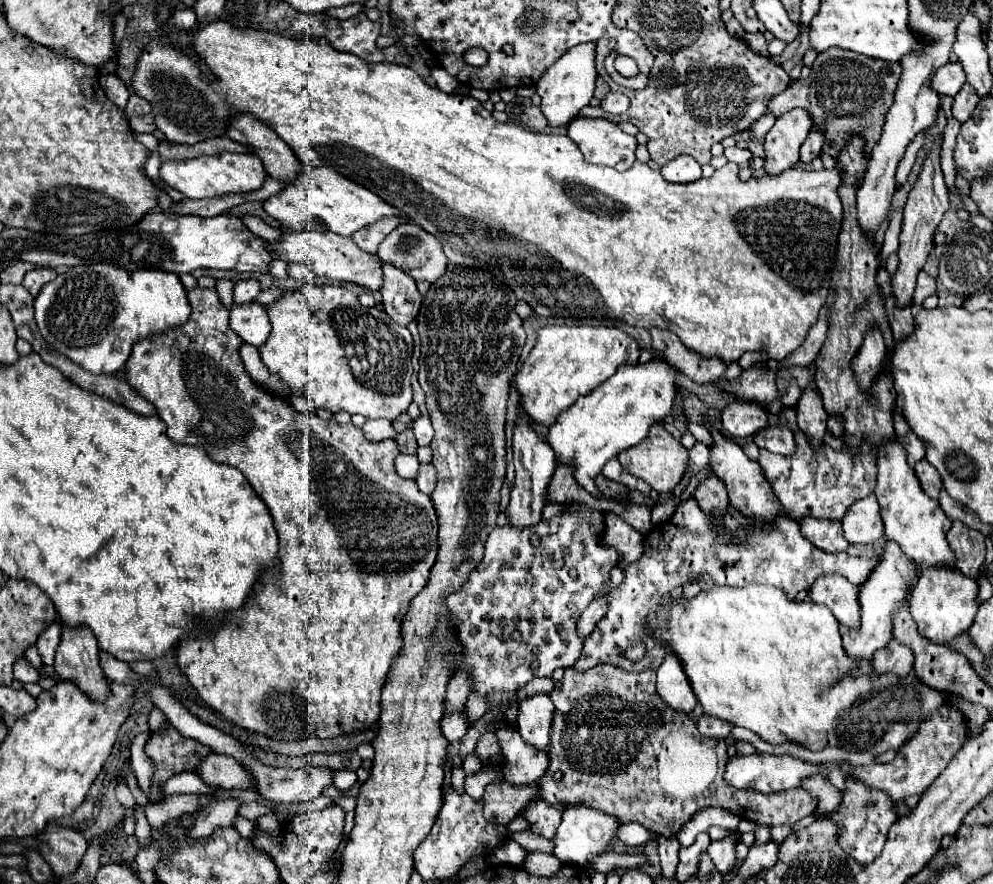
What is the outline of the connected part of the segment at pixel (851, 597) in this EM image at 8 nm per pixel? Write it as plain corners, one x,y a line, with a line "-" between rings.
823,575
809,589
811,601
827,605
835,619
845,627
859,625
859,585
849,583
841,575

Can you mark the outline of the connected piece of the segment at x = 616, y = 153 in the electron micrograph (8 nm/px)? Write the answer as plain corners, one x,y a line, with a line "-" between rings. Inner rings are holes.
575,117
569,123
567,135
577,143
587,163
607,165
617,171
627,171
635,163
637,139
623,133
617,123
607,119

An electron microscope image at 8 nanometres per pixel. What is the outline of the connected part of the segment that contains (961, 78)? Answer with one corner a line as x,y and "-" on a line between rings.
959,61
939,67
935,71
935,77
933,77
933,89
937,93
945,93
951,97
959,93
963,83
965,83
965,71
963,71
963,65

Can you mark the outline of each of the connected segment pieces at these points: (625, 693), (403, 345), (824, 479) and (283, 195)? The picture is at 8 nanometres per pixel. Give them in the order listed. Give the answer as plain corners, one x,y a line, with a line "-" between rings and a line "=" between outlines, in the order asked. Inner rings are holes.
573,667
565,669
563,681
555,683
551,693
555,703
553,727
551,727
551,751
549,751
549,767
539,779
541,787
511,787
511,783
497,779
487,785
483,803
485,803
485,819
497,825
509,825
513,817
521,815
523,807
531,803
533,795
541,795
541,799
551,805
589,805
597,811
615,815
619,823
639,823
647,831
661,837
675,837
681,827
701,809
721,807
731,811
733,815
753,821
757,825
783,825
797,823
803,817
815,813
817,803
805,789
789,789
775,793
759,793
747,789
735,789
725,781
725,765
729,763
727,743
723,739
707,739
699,735
697,721
687,713
671,711
655,691
655,671
643,673
627,673
623,669
615,669
615,673
601,673
599,669
589,669
587,673
579,673
=
303,285
295,293
285,293
279,301
269,305
271,335
265,345
259,347
261,359
267,369
279,375
293,393
309,397
317,409
361,413
367,419
395,421
413,401
411,391
411,355
413,337
407,327
395,323
381,309
363,307
357,297
339,285
=
797,430
794,433
797,448
795,455
783,457
769,451
761,451
759,455
763,475
767,477
767,483
781,503
785,517
797,523
803,517
841,521
855,501
871,495
875,489
877,467
871,445
867,441
861,441
859,453
853,453
847,445
843,445
841,451
833,451
829,445
821,443
819,449
813,451
803,431
=
317,167
303,173
295,183
285,187
281,193
269,197
263,207
271,217
281,221
283,229
331,231
343,237
349,237
357,229
367,227
383,217
397,217
401,223
409,223
409,217
403,211
399,211
397,207
391,207
387,201
379,199
375,193
339,175
331,167

